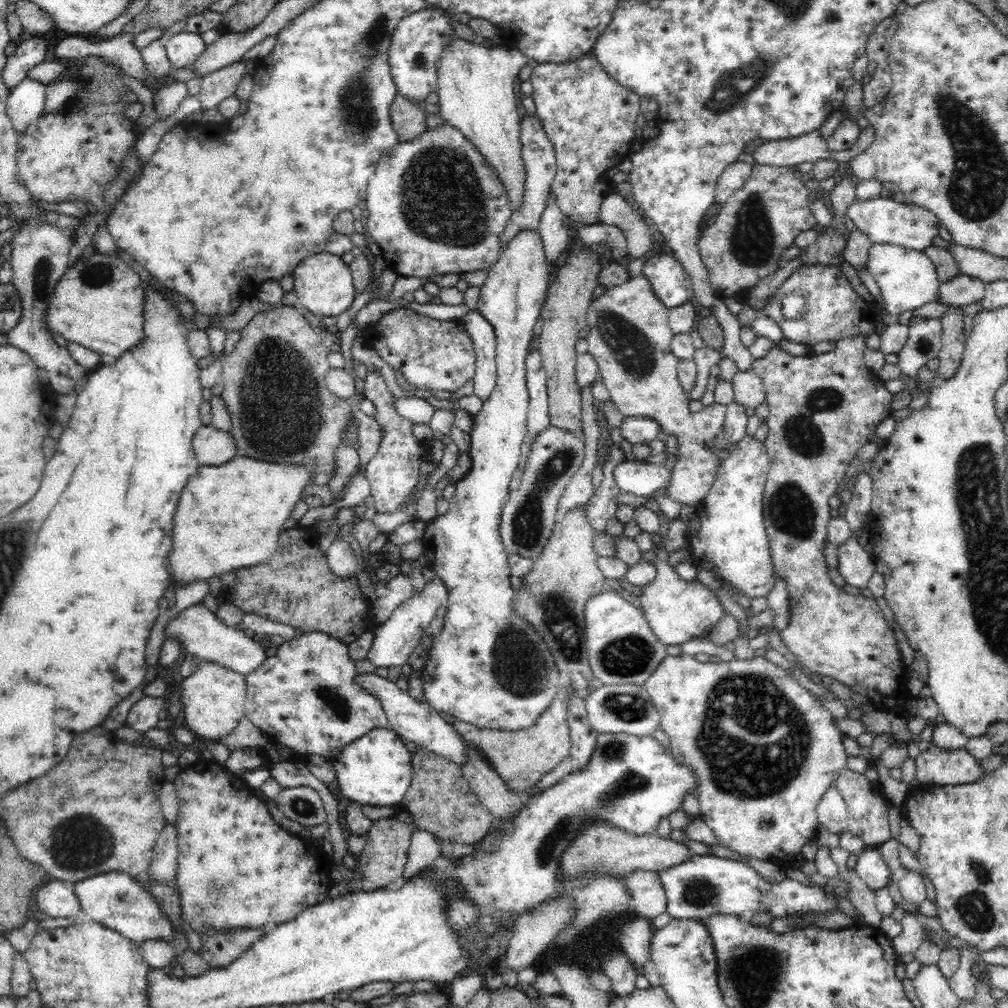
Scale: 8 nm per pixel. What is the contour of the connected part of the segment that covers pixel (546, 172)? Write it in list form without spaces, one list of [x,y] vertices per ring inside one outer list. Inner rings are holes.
[[[526,116],[522,124],[522,158],[524,158],[524,164],[526,164],[526,186],[524,186],[524,206],[514,210],[506,228],[502,230],[500,234],[500,248],[502,252],[508,248],[508,244],[514,240],[516,234],[520,234],[520,230],[526,230],[526,228],[532,228],[536,230],[538,224],[540,224],[540,214],[544,212],[544,204],[546,204],[546,198],[548,198],[548,190],[550,190],[550,184],[554,182],[556,174],[558,174],[558,166],[556,166],[556,150],[552,146],[552,142],[546,138],[544,130],[540,128],[540,120],[536,116]]]

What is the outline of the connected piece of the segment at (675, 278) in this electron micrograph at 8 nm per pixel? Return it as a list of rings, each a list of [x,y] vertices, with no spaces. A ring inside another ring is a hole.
[[[662,252],[650,256],[642,268],[642,276],[648,280],[654,296],[668,310],[688,304],[694,294],[692,280],[688,278],[676,256],[668,256]]]

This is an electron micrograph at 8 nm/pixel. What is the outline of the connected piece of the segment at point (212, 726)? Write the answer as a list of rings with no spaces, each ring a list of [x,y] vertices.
[[[202,662],[198,670],[182,682],[182,710],[184,710],[184,728],[188,728],[196,740],[202,742],[220,742],[236,730],[238,722],[246,718],[246,676],[240,676],[228,668],[222,668],[212,662]]]

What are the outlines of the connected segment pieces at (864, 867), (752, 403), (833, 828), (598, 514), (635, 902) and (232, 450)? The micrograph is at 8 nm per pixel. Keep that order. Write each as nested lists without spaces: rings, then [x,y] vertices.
[[[868,848],[864,850],[858,860],[856,860],[856,870],[854,870],[856,876],[860,876],[860,880],[864,880],[864,884],[870,888],[870,890],[880,890],[888,884],[890,880],[890,872],[888,872],[888,866],[886,862],[882,860],[878,848]]]
[[[754,370],[738,372],[732,380],[734,386],[734,402],[744,408],[760,408],[766,402],[766,388],[764,380],[756,376]]]
[[[836,782],[828,786],[824,796],[818,802],[818,820],[820,826],[826,828],[830,834],[842,834],[848,830],[848,804],[836,788]]]
[[[614,448],[612,450],[612,456],[610,456],[610,462],[602,466],[604,470],[604,482],[600,486],[600,492],[588,500],[588,506],[586,506],[586,520],[592,522],[592,526],[598,530],[598,532],[604,532],[606,530],[606,524],[610,520],[614,520],[616,516],[616,510],[618,510],[618,496],[622,494],[622,490],[618,488],[616,484],[616,478],[614,478],[614,468],[624,462],[624,454]]]
[[[630,872],[626,876],[626,890],[630,896],[628,906],[632,906],[640,918],[654,920],[658,914],[666,912],[668,900],[658,872]]]
[[[212,424],[198,428],[198,432],[192,440],[192,446],[196,450],[196,458],[198,458],[200,466],[226,464],[226,462],[234,460],[240,450],[230,432],[214,428]]]

